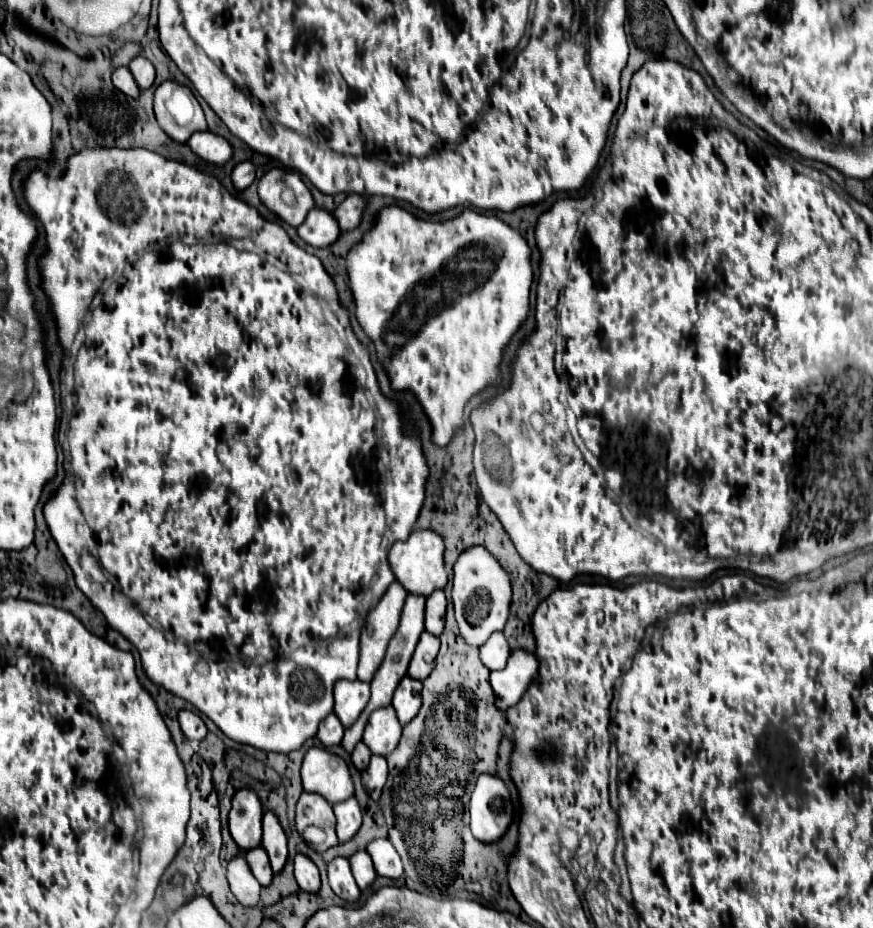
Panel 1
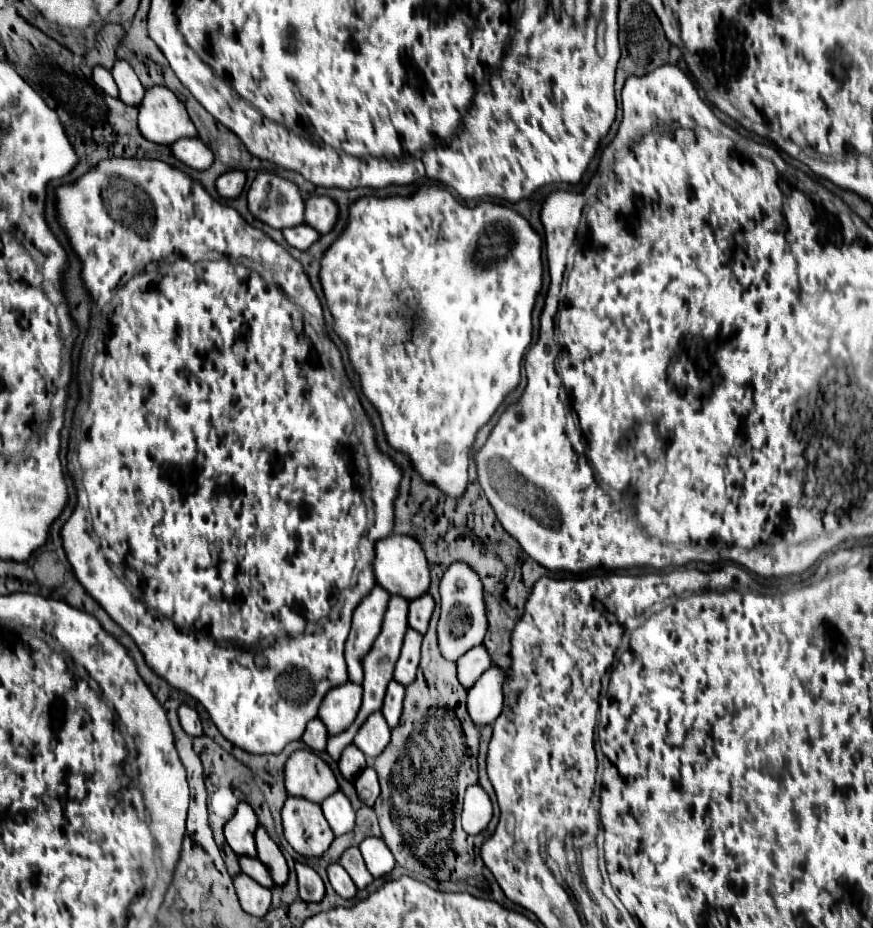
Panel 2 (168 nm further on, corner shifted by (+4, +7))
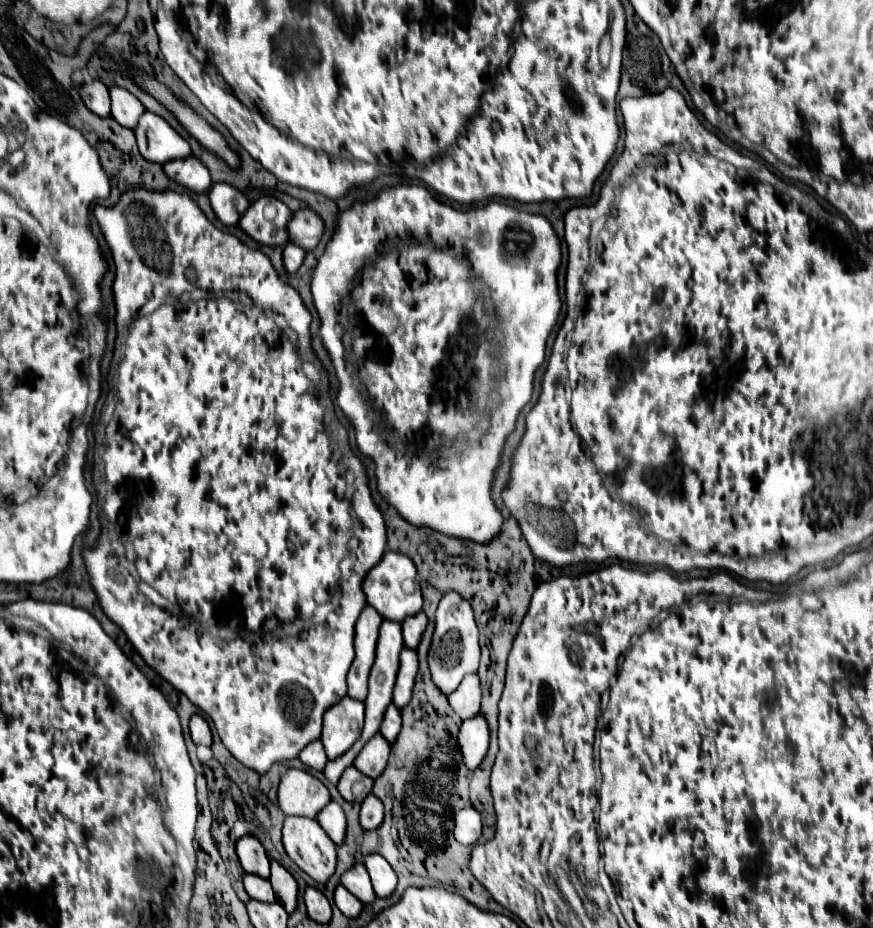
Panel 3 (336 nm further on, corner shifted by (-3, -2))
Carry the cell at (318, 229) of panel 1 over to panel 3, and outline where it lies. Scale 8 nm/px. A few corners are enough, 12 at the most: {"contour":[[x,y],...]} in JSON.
{"contour":[[286,244],[282,252],[288,274],[296,272],[304,260],[304,250]]}

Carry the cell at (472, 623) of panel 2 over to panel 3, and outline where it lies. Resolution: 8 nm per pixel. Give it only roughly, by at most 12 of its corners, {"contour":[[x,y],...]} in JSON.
{"contour":[[446,592],[434,618],[430,676],[452,694],[478,670],[472,606]]}

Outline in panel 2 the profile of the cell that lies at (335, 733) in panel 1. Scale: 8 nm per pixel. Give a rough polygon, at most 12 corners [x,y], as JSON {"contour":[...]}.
{"contour":[[319,717],[311,719],[305,741],[315,751],[325,749],[329,733]]}

